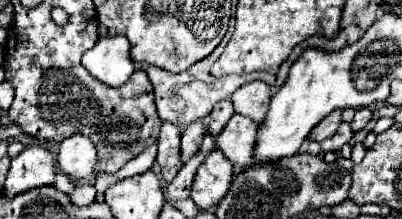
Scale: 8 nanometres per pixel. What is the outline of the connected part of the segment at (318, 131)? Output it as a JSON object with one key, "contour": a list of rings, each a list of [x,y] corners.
{"contour":[[[334,110],[334,114],[330,114],[330,118],[326,118],[326,122],[320,122],[316,128],[314,128],[314,134],[310,134],[308,140],[316,140],[316,142],[324,142],[326,138],[330,138],[338,126],[340,126],[340,116],[342,116],[342,110]]]}

